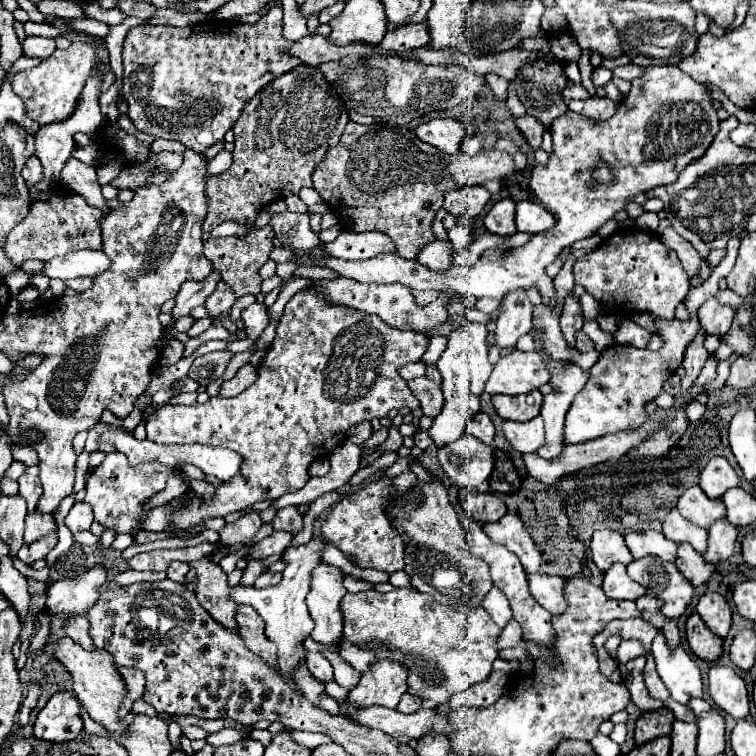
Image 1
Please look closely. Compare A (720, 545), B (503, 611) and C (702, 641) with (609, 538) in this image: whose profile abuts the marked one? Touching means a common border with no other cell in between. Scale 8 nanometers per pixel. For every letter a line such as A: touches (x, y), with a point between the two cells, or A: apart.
A: apart
B: apart
C: apart

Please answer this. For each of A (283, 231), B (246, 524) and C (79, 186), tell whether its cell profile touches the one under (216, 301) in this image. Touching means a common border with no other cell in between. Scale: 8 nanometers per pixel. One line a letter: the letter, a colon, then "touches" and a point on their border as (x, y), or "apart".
A: apart
B: apart
C: apart

